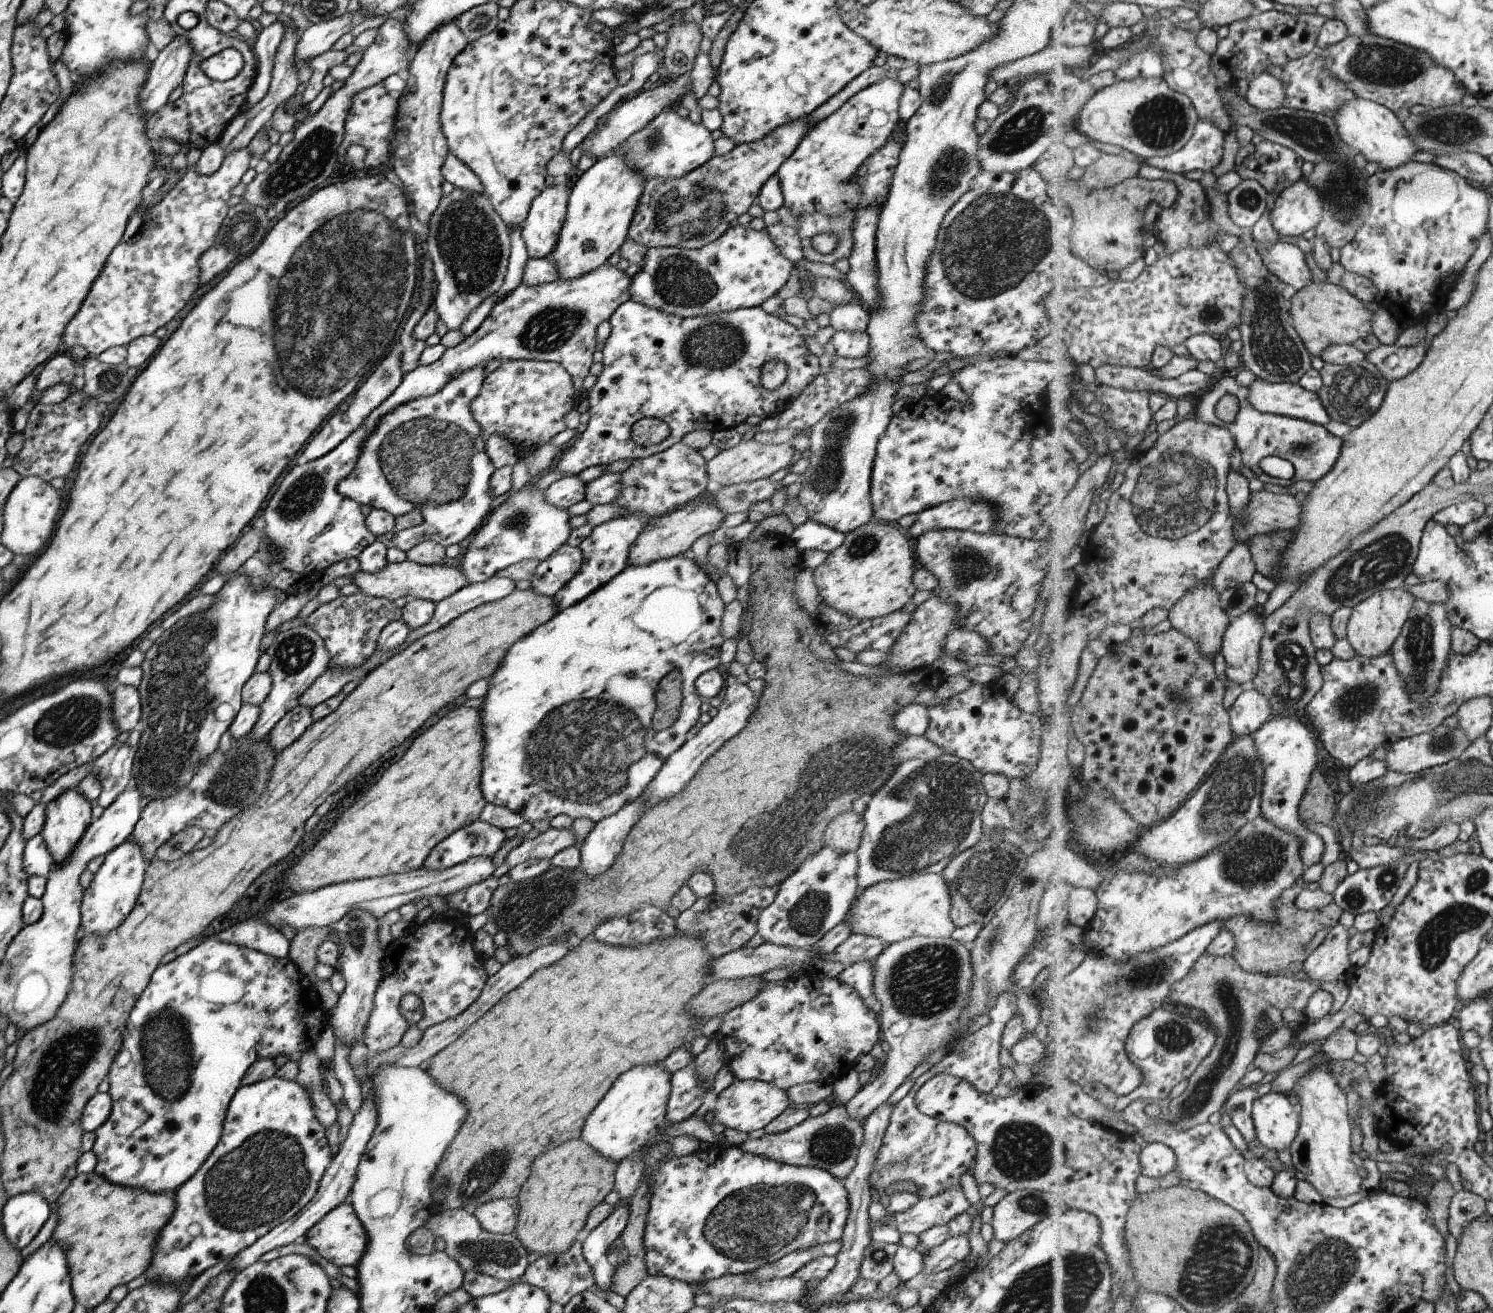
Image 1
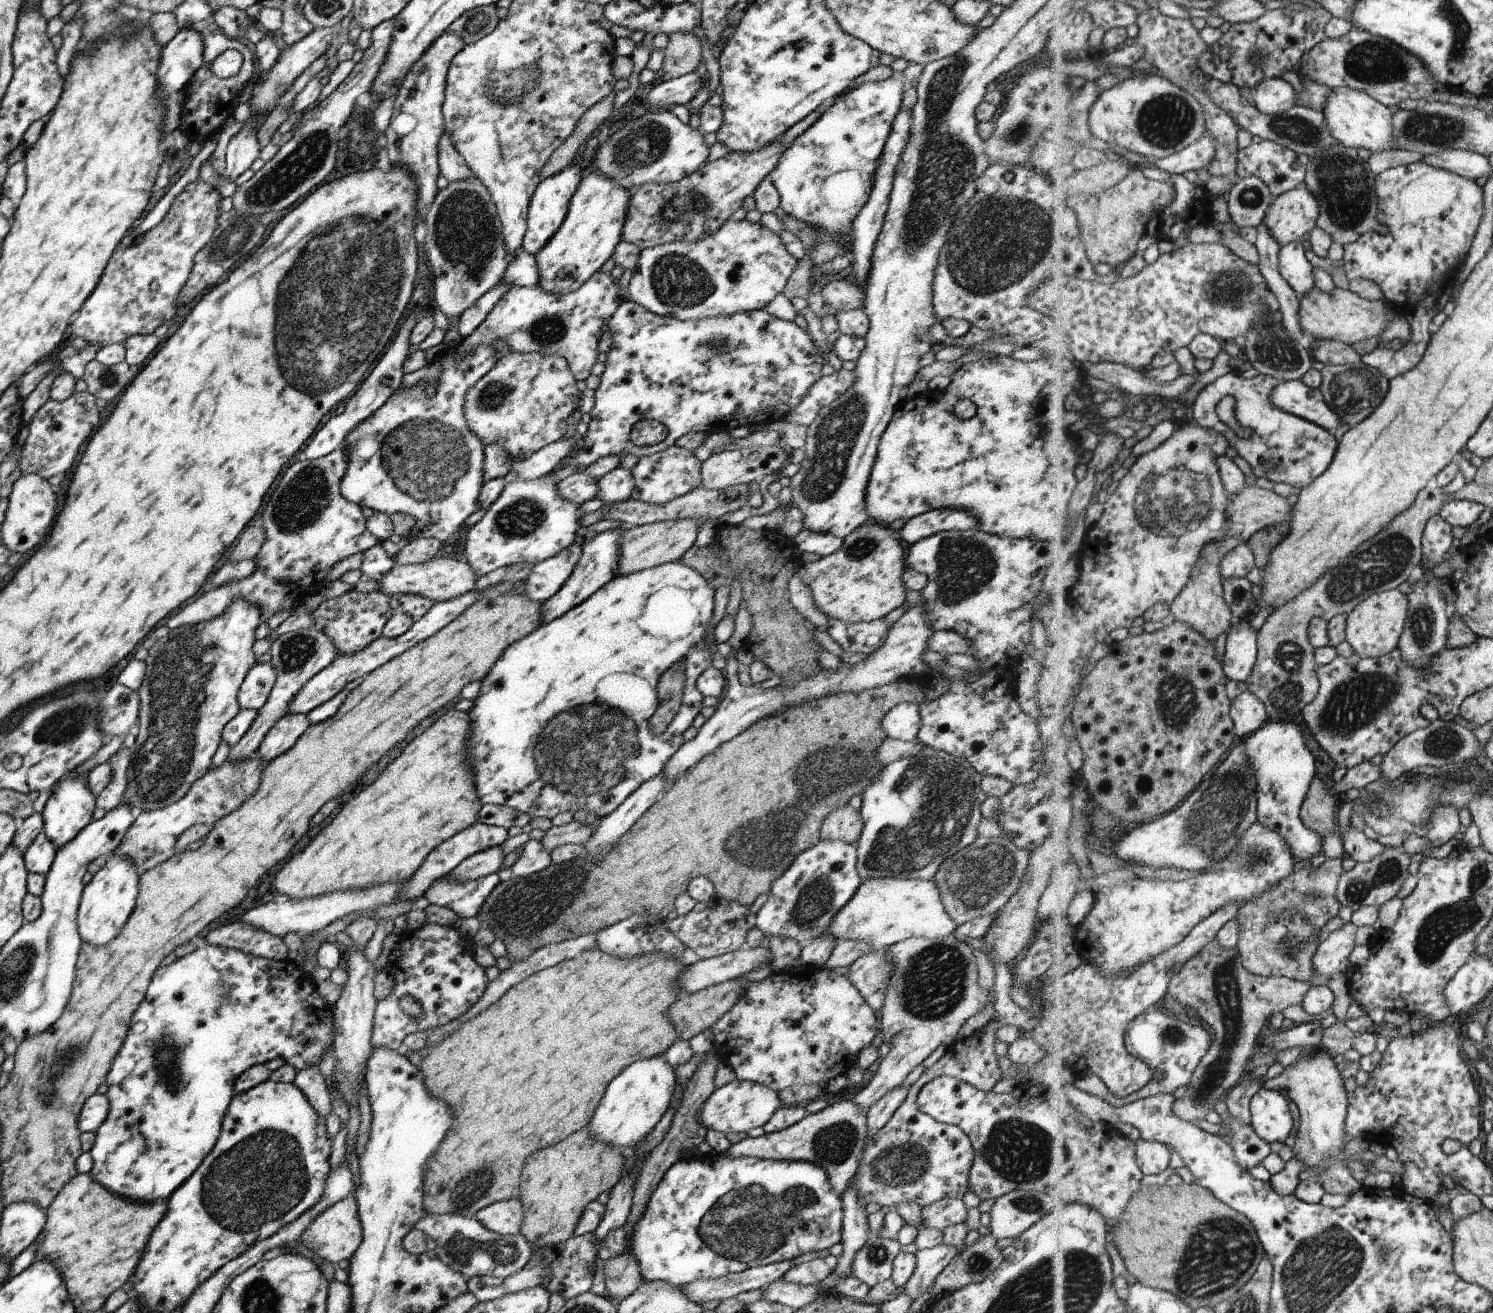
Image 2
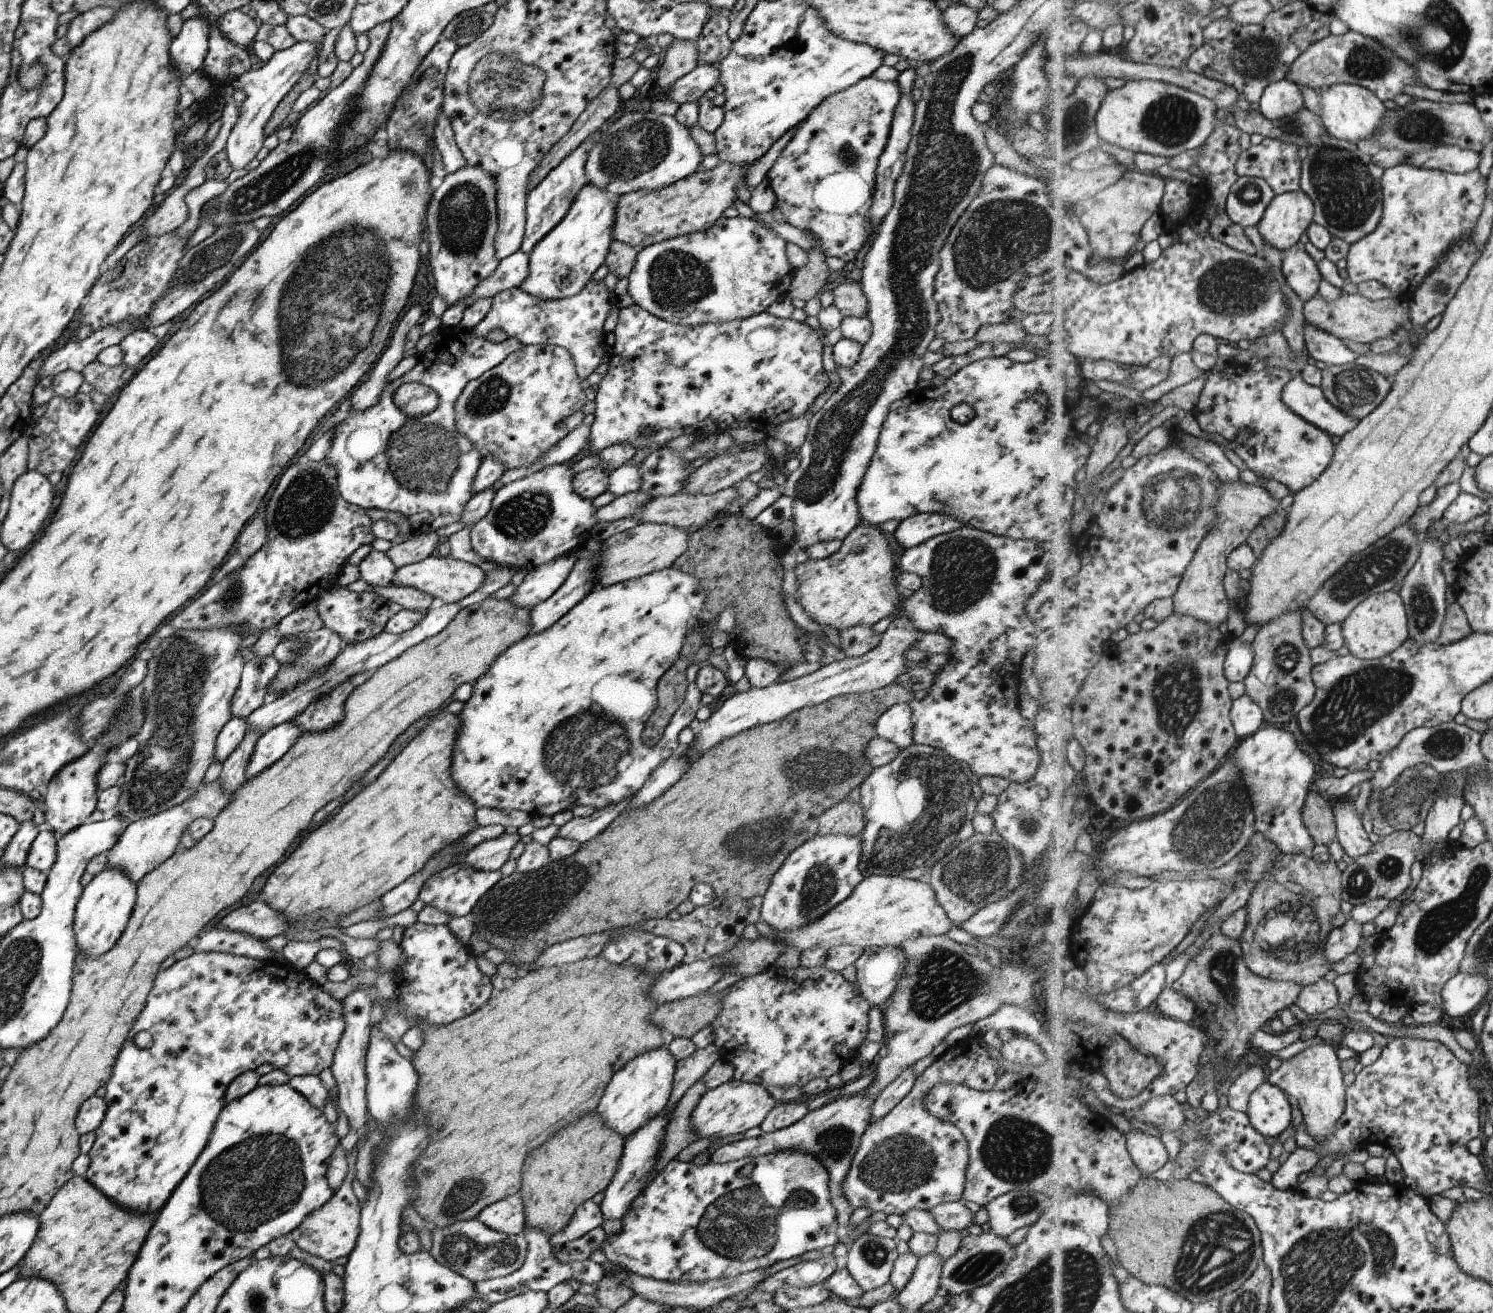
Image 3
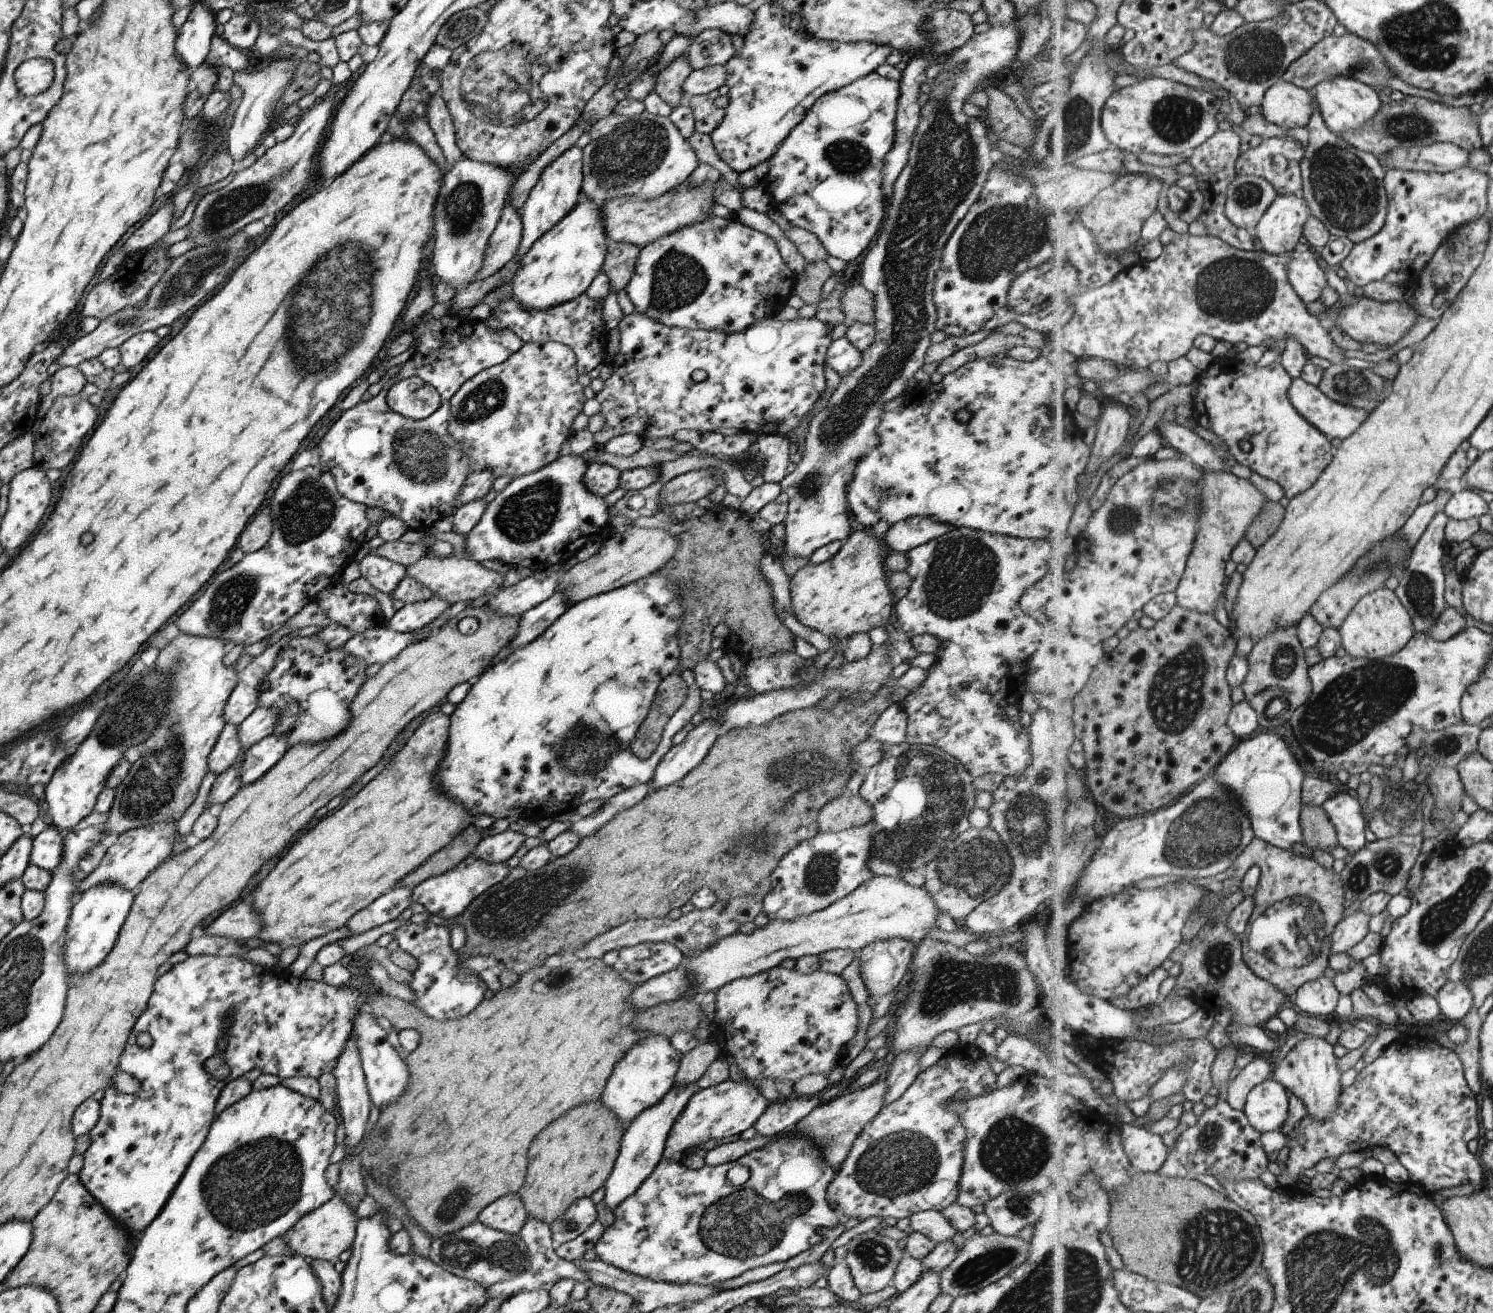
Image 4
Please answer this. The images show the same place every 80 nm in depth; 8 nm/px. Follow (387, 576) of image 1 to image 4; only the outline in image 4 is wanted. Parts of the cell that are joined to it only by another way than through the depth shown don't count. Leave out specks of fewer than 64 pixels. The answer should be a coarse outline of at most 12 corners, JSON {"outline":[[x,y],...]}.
{"outline":[[430,556],[411,576],[433,596],[473,601],[493,593],[501,574],[476,561]]}

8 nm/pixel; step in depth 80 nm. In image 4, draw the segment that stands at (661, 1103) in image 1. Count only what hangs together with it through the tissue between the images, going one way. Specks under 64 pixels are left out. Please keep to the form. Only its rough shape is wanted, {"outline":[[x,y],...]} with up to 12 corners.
{"outline":[[663,1036],[633,1044],[601,1102],[629,1126],[671,1090],[680,1056]]}

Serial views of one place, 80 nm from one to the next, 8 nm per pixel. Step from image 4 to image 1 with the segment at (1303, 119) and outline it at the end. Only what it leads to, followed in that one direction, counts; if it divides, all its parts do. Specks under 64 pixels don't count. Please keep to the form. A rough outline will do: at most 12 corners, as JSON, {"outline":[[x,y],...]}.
{"outline":[[1269,73],[1249,82],[1246,98],[1260,111],[1280,109],[1285,83]]}

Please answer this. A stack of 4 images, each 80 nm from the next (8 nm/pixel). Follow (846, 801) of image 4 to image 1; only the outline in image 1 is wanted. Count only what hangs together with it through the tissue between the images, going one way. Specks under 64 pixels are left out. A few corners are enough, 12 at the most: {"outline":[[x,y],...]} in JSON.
{"outline":[[851,809],[825,825],[823,844],[842,853],[857,850],[863,818]]}

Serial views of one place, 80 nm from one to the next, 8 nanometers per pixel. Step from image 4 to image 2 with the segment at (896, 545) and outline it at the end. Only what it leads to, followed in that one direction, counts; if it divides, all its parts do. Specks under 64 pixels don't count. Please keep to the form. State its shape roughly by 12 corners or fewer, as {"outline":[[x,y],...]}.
{"outline":[[933,509],[897,531],[909,546],[941,531],[979,528],[964,510]]}

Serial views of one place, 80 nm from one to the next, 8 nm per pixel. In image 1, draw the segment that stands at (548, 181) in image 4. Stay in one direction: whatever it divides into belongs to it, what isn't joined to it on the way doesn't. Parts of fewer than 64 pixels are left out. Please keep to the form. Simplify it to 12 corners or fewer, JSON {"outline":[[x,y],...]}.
{"outline":[[558,179],[531,201],[520,224],[528,258],[547,257],[571,184]]}

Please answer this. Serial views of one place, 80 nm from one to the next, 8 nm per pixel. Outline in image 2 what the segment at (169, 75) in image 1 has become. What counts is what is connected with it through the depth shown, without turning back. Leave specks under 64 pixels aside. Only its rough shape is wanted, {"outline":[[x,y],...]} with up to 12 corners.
{"outline":[[179,29],[161,48],[162,101],[203,65],[201,34]]}

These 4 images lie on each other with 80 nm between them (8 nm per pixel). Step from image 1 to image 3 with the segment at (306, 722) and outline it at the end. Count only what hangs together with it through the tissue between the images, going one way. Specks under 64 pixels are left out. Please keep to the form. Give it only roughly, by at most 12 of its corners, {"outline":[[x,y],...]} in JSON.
{"outline":[[290,721],[257,738],[246,779],[277,762],[301,734]]}

